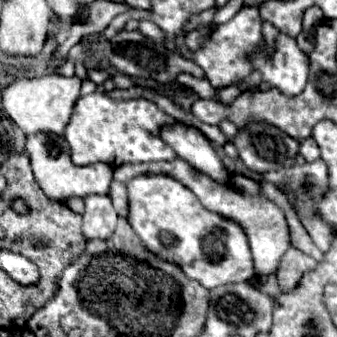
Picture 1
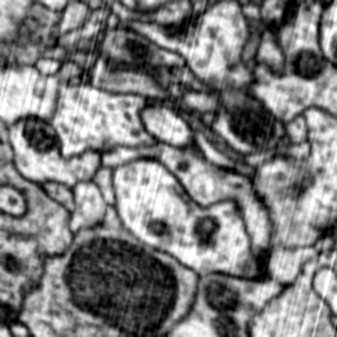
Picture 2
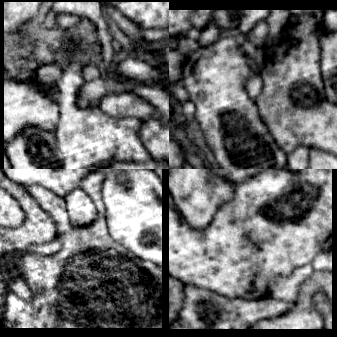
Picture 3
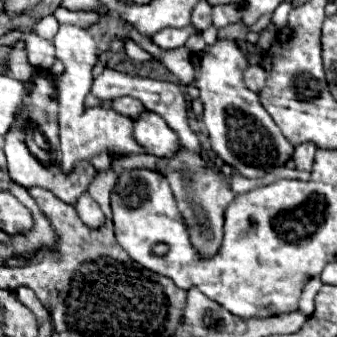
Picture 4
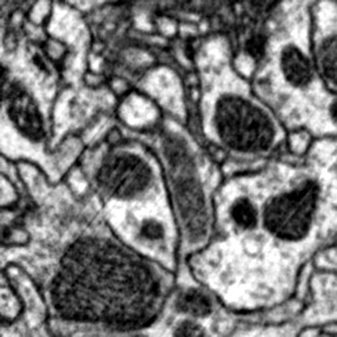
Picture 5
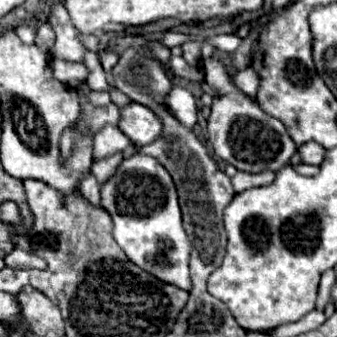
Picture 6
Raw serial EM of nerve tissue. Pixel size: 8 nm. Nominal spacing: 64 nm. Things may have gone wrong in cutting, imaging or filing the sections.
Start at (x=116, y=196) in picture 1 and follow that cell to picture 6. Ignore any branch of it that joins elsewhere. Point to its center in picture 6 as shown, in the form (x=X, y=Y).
(x=103, y=171)

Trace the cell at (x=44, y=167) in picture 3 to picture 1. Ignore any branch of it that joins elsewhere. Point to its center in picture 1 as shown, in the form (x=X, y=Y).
(x=61, y=181)

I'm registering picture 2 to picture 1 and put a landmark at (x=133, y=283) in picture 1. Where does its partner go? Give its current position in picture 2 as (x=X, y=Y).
(x=126, y=275)

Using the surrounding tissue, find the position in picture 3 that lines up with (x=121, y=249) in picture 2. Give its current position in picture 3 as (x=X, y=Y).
(x=113, y=261)

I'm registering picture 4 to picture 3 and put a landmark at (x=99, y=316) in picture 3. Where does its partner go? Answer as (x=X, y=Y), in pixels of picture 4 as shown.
(x=109, y=327)

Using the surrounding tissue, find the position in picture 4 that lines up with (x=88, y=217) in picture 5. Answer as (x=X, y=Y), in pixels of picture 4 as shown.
(x=96, y=235)

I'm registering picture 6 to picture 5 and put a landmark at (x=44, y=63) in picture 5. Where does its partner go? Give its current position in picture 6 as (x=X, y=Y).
(x=52, y=86)

